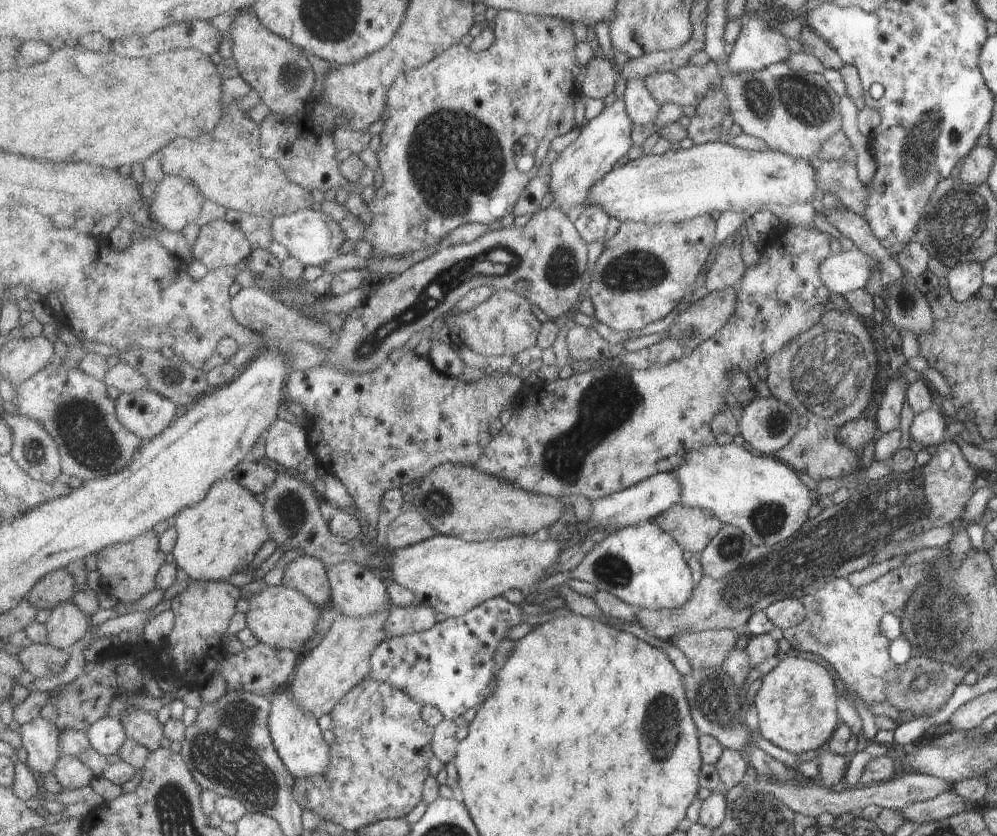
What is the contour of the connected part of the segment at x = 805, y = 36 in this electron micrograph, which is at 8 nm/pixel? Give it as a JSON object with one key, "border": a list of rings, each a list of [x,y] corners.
{"border":[[[803,23],[800,37],[797,39],[801,46],[801,56],[808,55],[820,60],[826,69],[842,68],[843,62],[838,52],[834,50],[812,27]]]}

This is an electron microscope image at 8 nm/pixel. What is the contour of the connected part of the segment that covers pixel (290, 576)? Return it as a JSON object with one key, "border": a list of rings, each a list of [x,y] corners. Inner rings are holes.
{"border":[[[302,556],[285,568],[284,584],[306,593],[319,607],[333,601],[333,581],[322,559]]]}

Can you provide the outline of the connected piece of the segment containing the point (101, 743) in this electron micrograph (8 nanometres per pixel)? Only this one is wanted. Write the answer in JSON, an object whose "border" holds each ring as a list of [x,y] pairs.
{"border":[[[119,716],[104,717],[99,720],[89,732],[94,748],[104,756],[119,754],[125,742],[129,739],[127,730]]]}

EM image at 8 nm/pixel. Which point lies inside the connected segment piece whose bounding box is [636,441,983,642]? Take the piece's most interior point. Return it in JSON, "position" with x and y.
{"position":[866,529]}

